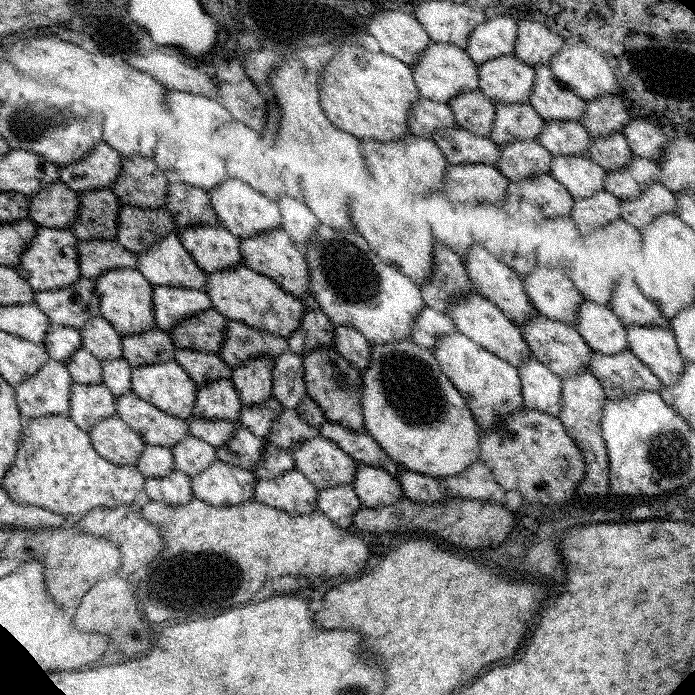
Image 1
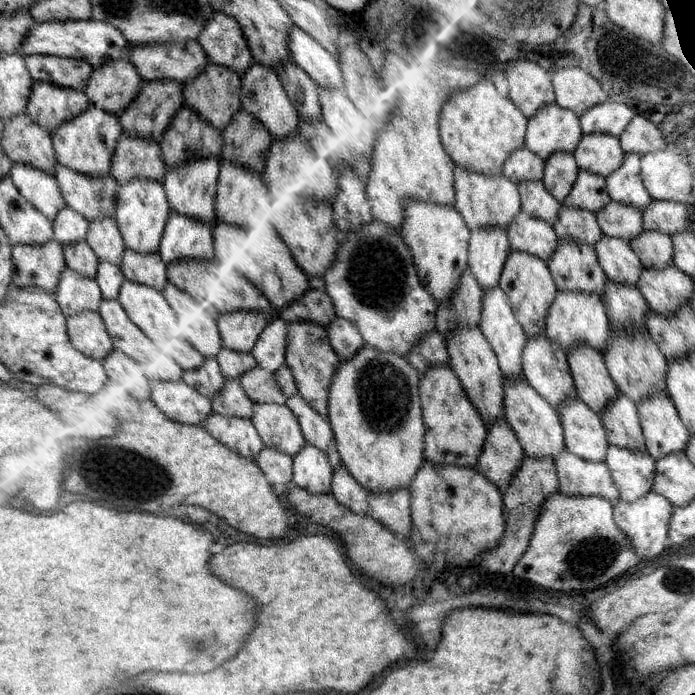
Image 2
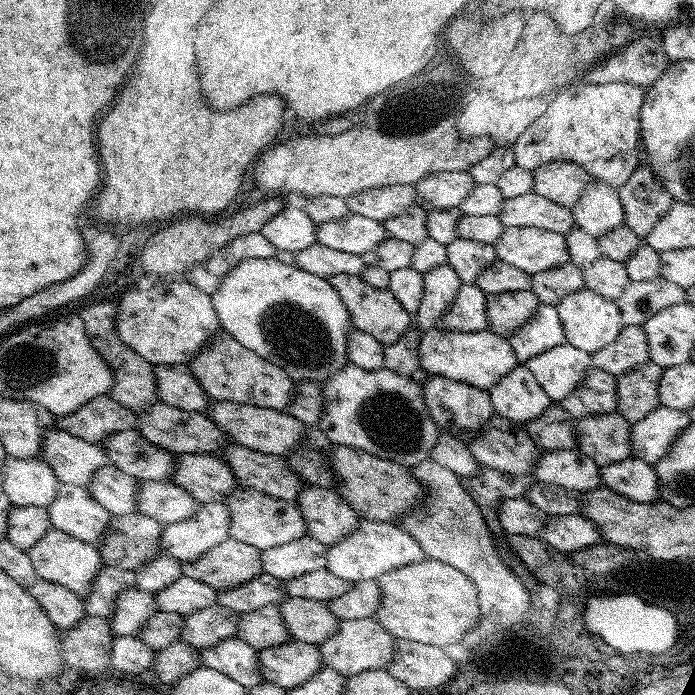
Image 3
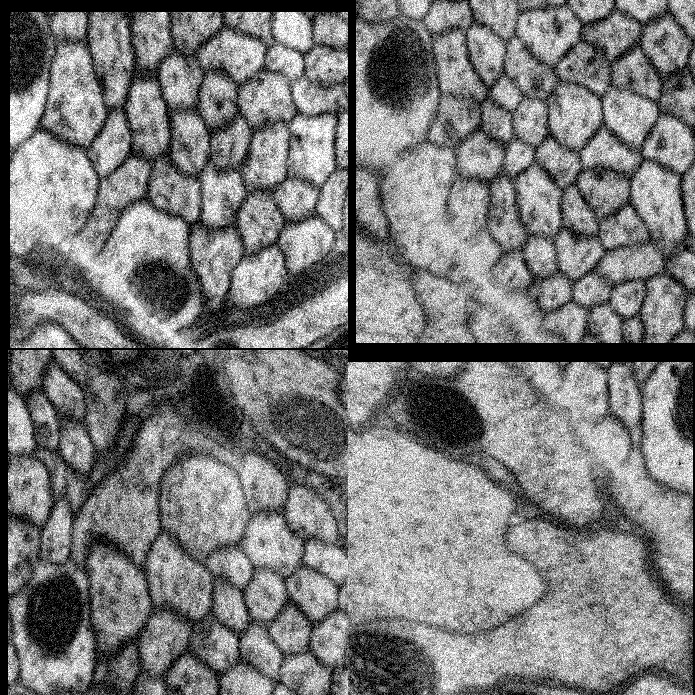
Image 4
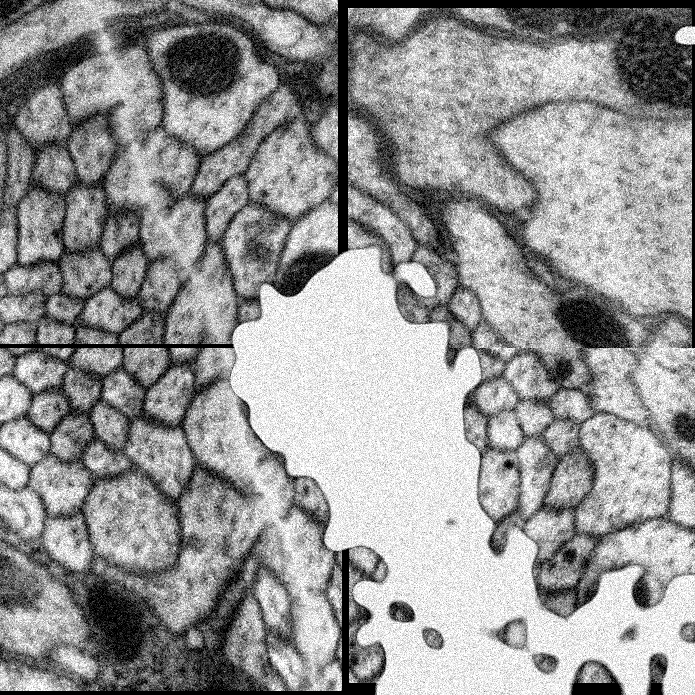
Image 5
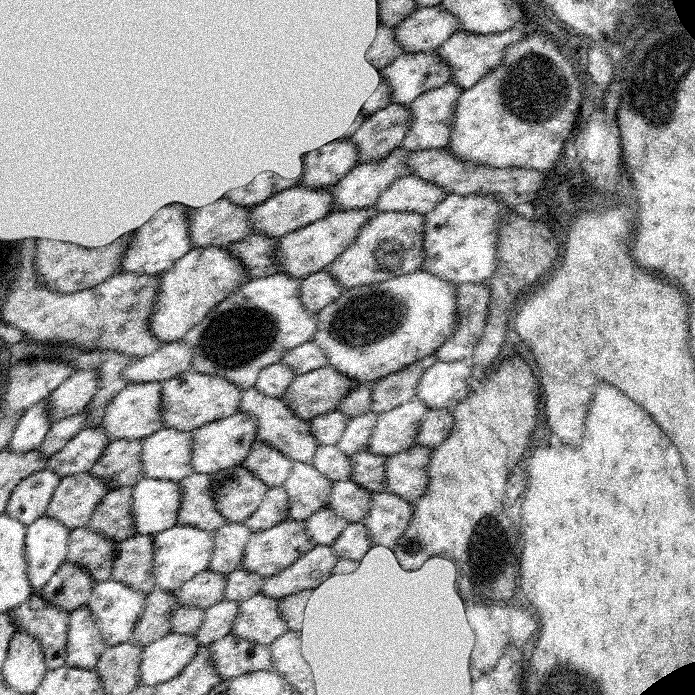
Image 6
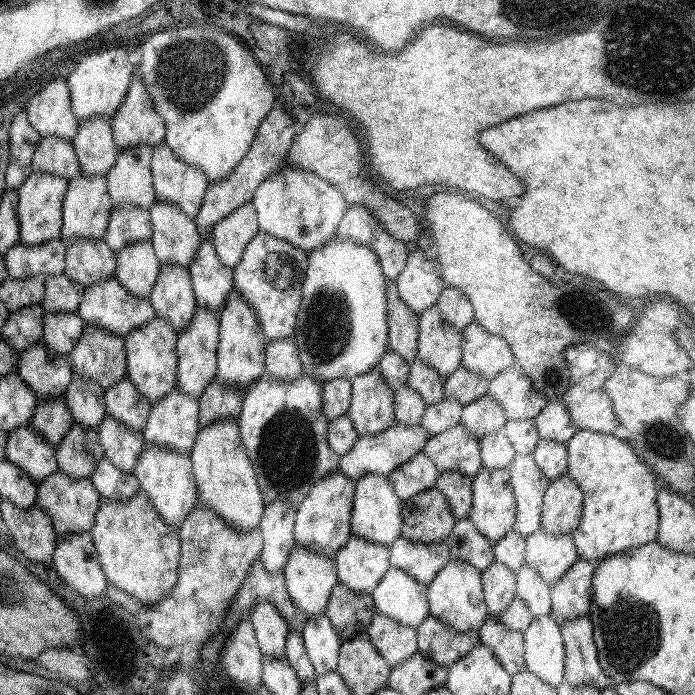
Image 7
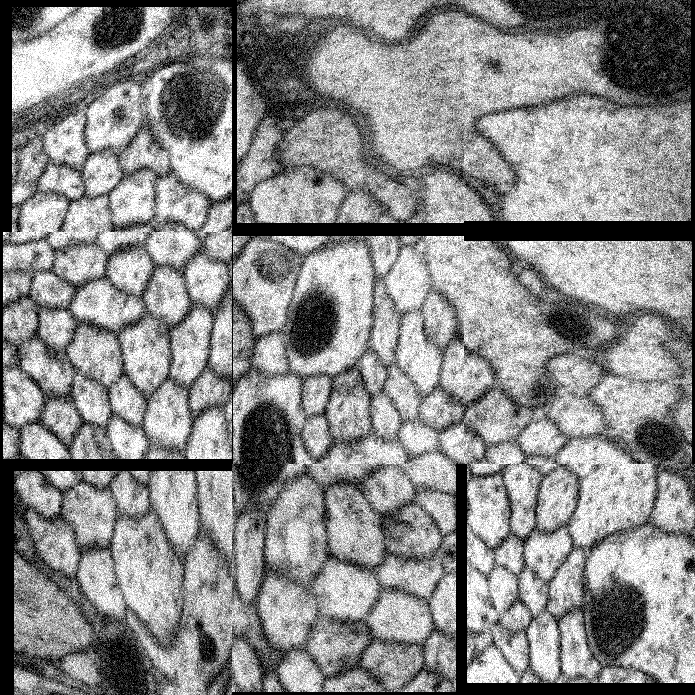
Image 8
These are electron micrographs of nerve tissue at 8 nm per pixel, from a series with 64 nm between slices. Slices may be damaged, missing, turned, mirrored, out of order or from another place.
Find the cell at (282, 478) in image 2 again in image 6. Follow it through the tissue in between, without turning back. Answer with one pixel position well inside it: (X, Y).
(439, 423)

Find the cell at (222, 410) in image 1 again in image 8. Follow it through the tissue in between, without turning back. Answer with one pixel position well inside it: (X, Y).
(428, 468)

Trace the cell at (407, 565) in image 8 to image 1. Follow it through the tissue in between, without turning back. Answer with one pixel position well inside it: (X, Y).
(172, 305)

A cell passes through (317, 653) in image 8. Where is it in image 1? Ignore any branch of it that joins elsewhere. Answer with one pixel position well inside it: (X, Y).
(187, 206)

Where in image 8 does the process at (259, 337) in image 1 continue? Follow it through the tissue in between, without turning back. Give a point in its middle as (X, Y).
(395, 487)

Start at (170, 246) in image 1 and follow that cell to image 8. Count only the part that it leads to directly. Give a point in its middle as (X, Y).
(401, 617)

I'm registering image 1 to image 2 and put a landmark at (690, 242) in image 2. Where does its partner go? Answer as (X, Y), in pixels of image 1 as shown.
(633, 121)

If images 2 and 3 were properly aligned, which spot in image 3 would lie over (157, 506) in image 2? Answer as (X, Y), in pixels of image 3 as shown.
(373, 102)

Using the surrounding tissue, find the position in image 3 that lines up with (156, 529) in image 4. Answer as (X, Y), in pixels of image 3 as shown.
(431, 553)

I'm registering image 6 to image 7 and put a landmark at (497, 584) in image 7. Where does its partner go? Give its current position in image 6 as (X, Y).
(202, 586)

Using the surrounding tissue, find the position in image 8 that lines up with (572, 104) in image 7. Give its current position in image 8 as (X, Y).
(578, 102)

